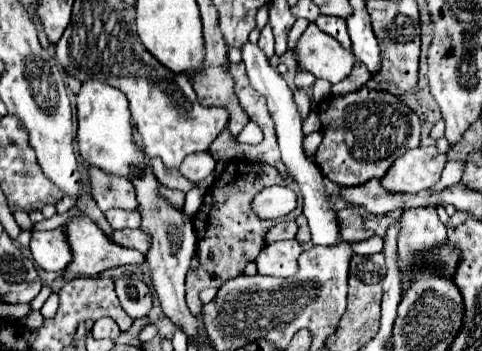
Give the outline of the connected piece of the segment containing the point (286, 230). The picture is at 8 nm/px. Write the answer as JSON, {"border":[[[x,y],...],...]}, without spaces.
{"border":[[[282,220],[282,222],[278,222],[276,226],[272,226],[268,230],[264,242],[272,244],[272,242],[278,242],[278,240],[292,240],[292,238],[296,238],[296,230],[298,230],[298,226],[296,226],[294,220],[292,222]]]}

